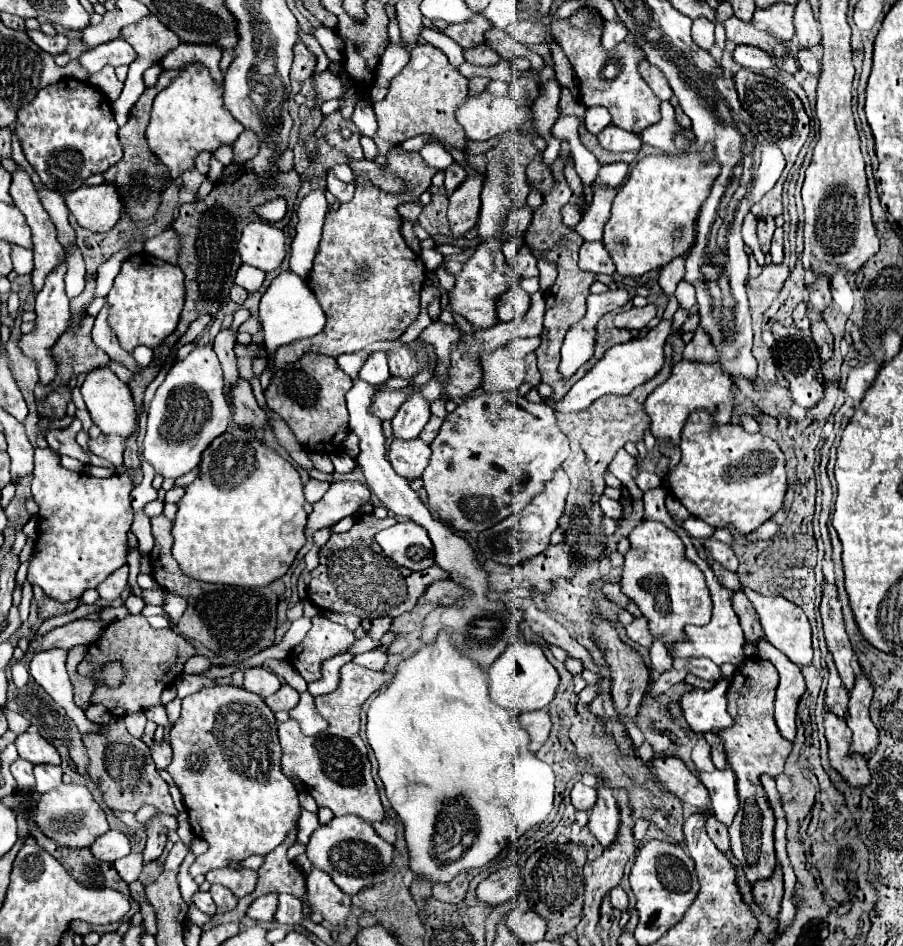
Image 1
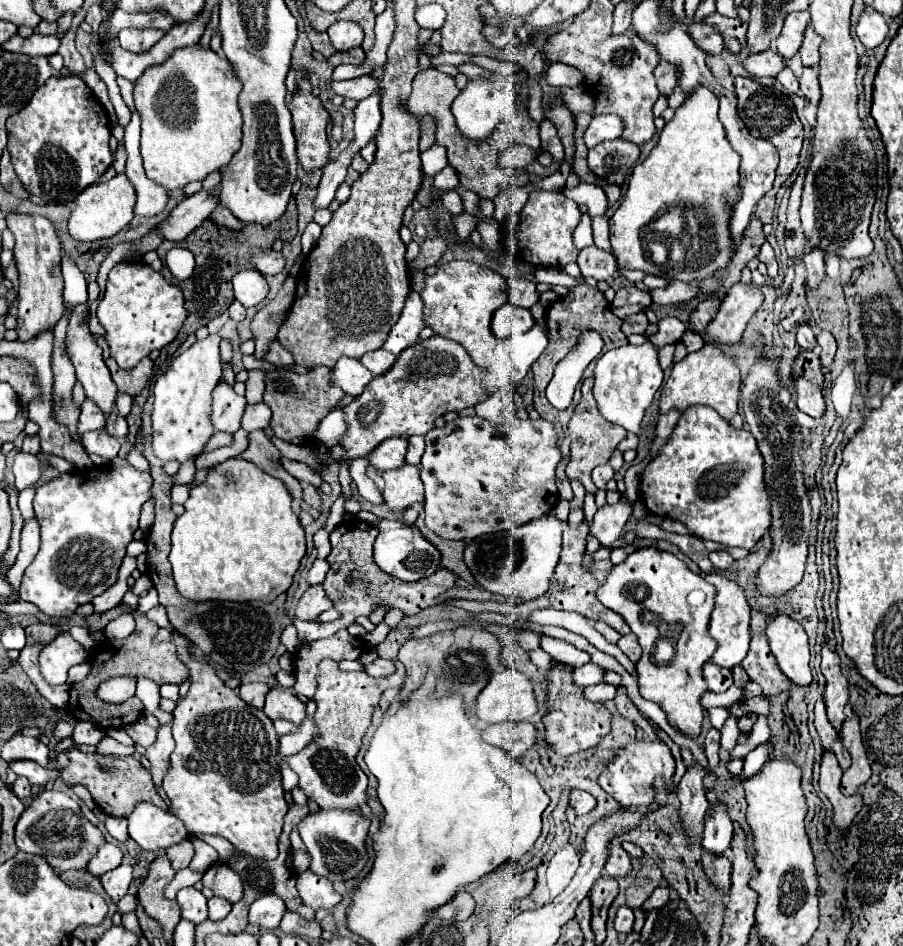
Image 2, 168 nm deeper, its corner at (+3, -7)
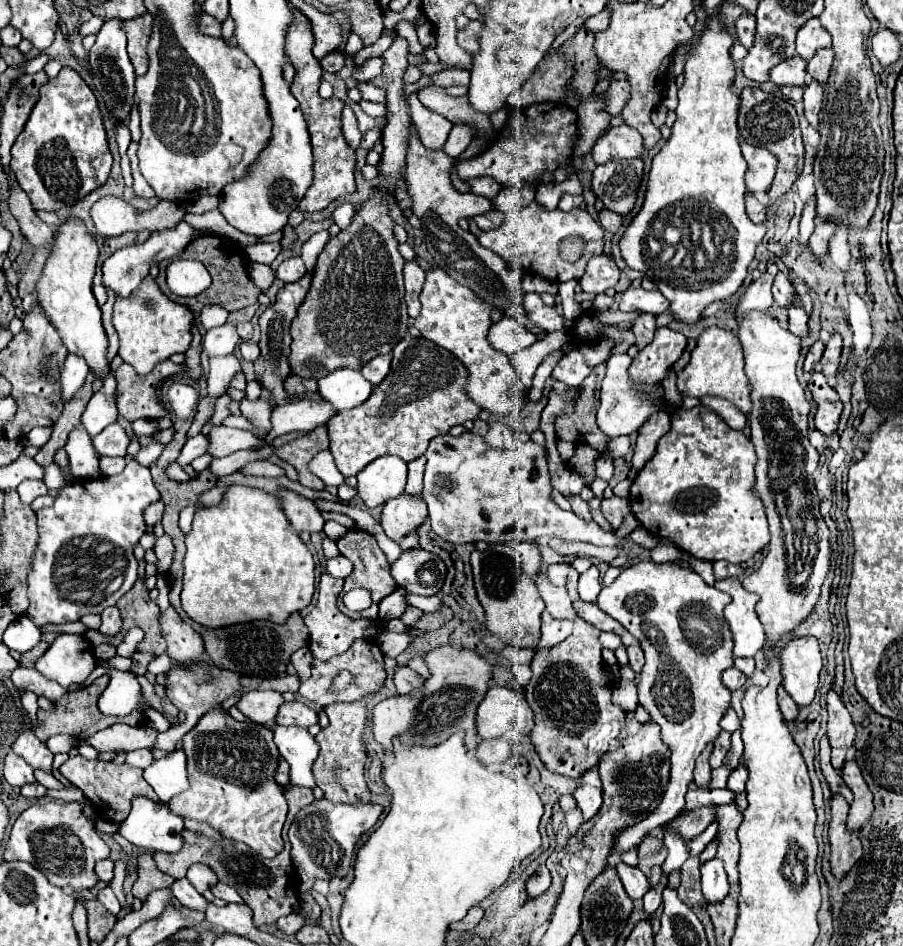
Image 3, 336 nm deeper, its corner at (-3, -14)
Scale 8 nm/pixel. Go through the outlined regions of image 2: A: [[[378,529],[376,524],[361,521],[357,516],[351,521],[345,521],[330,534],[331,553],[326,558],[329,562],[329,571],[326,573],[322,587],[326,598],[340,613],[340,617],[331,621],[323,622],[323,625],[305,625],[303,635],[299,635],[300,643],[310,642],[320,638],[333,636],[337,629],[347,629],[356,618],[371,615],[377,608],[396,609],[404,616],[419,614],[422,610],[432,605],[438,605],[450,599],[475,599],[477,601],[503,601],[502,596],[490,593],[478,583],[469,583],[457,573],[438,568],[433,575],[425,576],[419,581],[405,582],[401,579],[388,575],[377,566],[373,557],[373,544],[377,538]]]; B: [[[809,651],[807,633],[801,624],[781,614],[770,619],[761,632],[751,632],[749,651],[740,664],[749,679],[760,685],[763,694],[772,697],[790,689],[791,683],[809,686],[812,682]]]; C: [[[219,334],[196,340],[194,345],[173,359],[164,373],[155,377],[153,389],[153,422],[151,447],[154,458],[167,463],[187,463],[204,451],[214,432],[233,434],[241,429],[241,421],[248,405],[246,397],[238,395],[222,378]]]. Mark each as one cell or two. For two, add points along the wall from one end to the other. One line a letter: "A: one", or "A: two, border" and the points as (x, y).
A: one
B: two, border (762, 630), (766, 636), (769, 650), (780, 670), (791, 682)
C: two, border (222, 378), (212, 391), (211, 421), (215, 430)

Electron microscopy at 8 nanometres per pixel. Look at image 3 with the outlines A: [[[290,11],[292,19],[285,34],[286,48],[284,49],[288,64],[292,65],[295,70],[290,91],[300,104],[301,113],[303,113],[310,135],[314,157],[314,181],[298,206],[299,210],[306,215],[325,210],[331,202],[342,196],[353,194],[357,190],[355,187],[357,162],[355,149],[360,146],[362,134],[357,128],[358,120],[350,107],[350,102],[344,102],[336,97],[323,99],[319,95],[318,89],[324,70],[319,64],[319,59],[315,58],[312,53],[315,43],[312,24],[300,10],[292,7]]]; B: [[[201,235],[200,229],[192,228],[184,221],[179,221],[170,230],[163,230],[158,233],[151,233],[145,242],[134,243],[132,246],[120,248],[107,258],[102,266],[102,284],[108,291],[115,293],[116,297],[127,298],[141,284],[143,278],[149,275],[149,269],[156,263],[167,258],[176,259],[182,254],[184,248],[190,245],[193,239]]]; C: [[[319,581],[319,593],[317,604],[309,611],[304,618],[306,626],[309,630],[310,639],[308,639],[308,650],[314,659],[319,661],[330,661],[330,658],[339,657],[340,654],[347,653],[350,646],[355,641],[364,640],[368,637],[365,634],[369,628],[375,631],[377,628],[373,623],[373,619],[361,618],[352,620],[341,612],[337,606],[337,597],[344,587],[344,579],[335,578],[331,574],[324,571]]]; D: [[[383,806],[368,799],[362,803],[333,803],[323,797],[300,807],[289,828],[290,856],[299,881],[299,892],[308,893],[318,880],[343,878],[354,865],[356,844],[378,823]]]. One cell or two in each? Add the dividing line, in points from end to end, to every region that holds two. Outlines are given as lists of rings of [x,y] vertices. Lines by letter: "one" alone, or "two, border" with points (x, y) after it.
A: two, border (345, 102), (341, 110), (341, 132), (344, 139), (354, 149)
B: one
C: one
D: one

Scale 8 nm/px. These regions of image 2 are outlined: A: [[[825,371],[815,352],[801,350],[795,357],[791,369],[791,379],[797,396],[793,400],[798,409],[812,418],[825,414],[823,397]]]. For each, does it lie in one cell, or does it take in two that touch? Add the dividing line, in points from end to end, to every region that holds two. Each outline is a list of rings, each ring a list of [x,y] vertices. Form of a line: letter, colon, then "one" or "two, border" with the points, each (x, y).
A: one

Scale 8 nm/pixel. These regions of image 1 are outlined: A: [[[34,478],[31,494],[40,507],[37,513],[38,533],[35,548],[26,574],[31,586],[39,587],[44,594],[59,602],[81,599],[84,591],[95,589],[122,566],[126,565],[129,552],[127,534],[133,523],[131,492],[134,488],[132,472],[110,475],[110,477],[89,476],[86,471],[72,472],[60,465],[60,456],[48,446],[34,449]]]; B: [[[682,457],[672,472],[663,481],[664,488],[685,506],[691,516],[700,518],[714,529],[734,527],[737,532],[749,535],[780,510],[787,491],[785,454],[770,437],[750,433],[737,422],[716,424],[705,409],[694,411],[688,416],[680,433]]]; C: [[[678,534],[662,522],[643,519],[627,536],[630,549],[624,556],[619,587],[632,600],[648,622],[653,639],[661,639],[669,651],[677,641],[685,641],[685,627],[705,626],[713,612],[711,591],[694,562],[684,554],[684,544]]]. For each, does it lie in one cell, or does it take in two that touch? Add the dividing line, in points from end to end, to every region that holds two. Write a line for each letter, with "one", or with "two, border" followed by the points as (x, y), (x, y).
A: one
B: one
C: one

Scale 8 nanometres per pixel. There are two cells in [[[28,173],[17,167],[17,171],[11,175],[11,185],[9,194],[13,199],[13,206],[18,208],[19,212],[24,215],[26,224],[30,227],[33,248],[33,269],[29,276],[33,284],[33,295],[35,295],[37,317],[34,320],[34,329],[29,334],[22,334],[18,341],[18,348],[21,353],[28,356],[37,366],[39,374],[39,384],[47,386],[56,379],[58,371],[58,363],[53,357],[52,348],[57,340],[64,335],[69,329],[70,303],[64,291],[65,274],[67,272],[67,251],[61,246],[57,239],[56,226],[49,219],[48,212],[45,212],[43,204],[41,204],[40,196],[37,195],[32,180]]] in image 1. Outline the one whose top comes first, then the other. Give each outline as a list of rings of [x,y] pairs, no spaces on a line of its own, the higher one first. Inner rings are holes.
[[[18,166],[17,171],[11,175],[9,194],[13,199],[13,206],[16,206],[19,212],[24,215],[26,224],[30,227],[33,245],[31,249],[33,250],[33,269],[29,278],[33,284],[33,295],[38,295],[41,289],[43,289],[49,273],[52,273],[53,269],[56,269],[61,261],[66,260],[67,251],[61,246],[60,241],[57,239],[56,226],[53,224],[53,221],[49,219],[48,212],[45,212],[45,208],[43,204],[41,204],[40,196],[37,195],[38,190],[30,179],[28,173],[26,173],[22,167]]]
[[[61,261],[56,269],[46,277],[43,289],[35,295],[36,313],[37,317],[34,320],[34,329],[29,334],[22,334],[20,341],[18,341],[18,348],[21,353],[28,356],[37,366],[39,374],[39,384],[47,386],[56,379],[58,371],[58,363],[53,357],[52,348],[57,340],[64,335],[64,332],[69,329],[70,318],[70,303],[64,291],[65,274],[67,272],[67,261]]]

